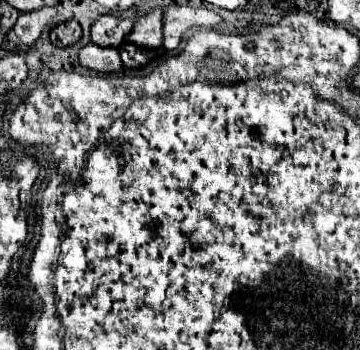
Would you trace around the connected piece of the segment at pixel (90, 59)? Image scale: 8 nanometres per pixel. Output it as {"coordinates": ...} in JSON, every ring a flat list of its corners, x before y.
{"coordinates":[[88,44,80,50,80,64,84,68,96,70,96,72,104,72,104,74,112,74,112,72,120,72,122,70,122,62,120,62,120,52,118,48,102,48,96,44]]}

